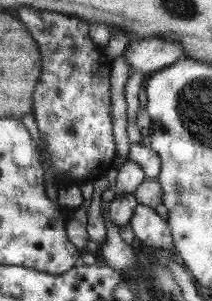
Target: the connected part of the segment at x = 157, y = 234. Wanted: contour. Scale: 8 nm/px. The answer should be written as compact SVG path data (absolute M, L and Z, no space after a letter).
M137 205L129 222L135 237L145 245L159 249L173 249L172 231L168 222L147 205Z

